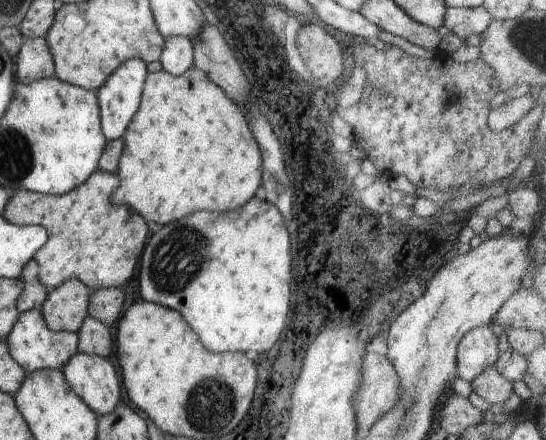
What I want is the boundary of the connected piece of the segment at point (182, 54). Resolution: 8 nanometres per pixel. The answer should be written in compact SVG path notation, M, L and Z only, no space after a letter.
M183 36L166 38L157 59L161 62L163 71L179 76L193 67L193 42Z

